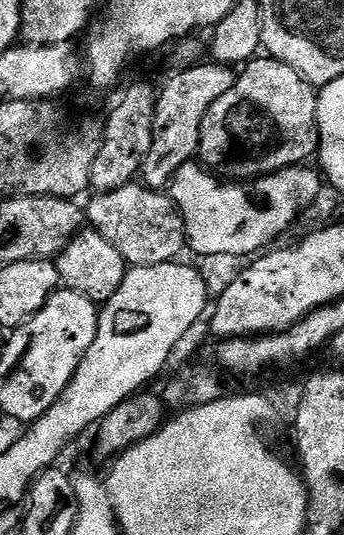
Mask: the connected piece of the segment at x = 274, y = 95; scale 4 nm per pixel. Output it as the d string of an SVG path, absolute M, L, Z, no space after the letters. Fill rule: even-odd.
M267 55L257 56L248 62L239 70L234 87L230 87L230 91L226 91L226 95L222 95L222 99L218 99L218 103L214 103L214 107L210 107L210 111L206 111L206 115L202 119L202 127L200 128L200 152L198 154L199 164L205 169L216 174L217 177L225 181L235 181L237 183L247 183L256 180L257 177L269 177L271 173L277 173L283 169L290 169L294 165L304 165L307 157L315 158L320 147L320 132L316 126L318 119L318 89L306 80L298 71L294 71L294 67L290 67L286 63L282 63L278 59Z

